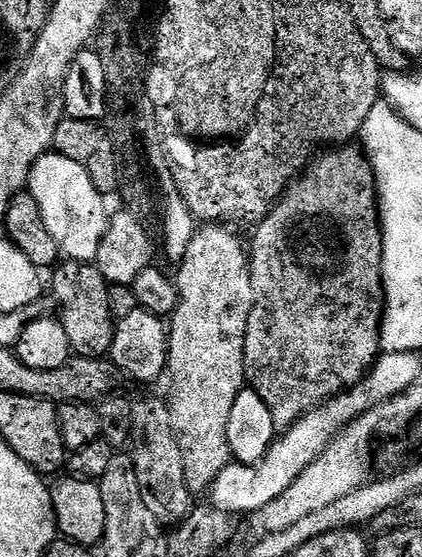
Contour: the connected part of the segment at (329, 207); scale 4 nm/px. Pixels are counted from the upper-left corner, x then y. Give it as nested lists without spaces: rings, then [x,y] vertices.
[[[354,144],[327,149],[290,183],[262,222],[257,223],[254,243],[248,246],[248,265],[254,289],[254,311],[246,329],[244,340],[244,368],[249,389],[255,390],[272,414],[277,429],[285,432],[302,419],[310,410],[323,406],[329,398],[335,398],[343,390],[349,390],[374,366],[382,350],[382,316],[386,309],[386,290],[382,286],[382,220],[378,212],[378,181],[365,150]]]

